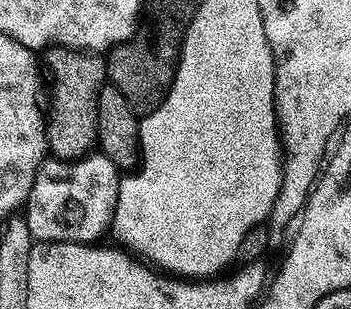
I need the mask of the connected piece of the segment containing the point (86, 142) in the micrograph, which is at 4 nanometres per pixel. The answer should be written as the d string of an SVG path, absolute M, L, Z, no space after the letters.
M52 46L46 49L45 64L55 75L55 89L49 92L49 121L47 146L57 160L82 160L96 147L97 102L107 79L107 61L94 52L81 52L78 48Z

